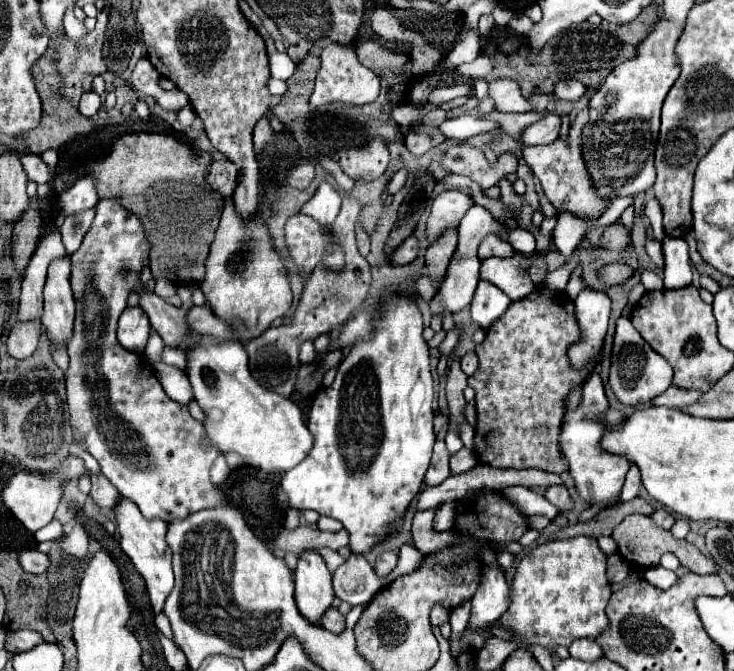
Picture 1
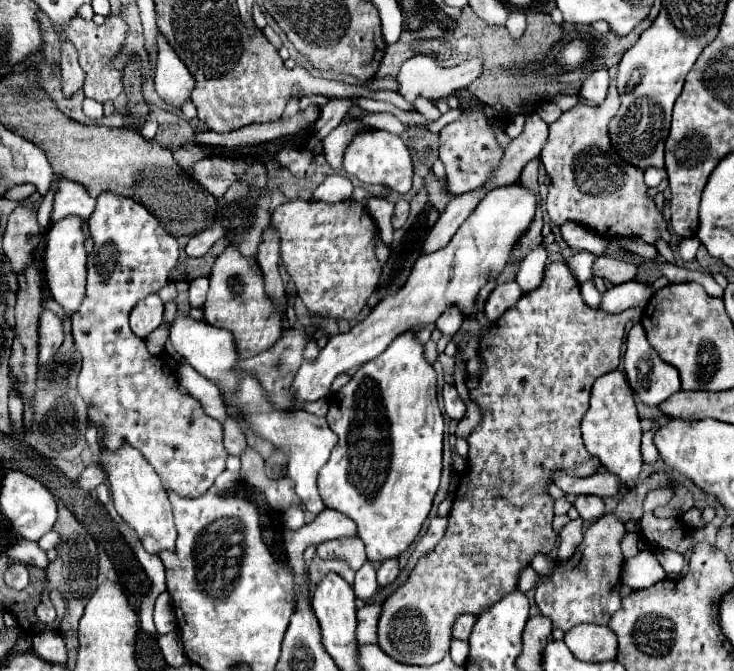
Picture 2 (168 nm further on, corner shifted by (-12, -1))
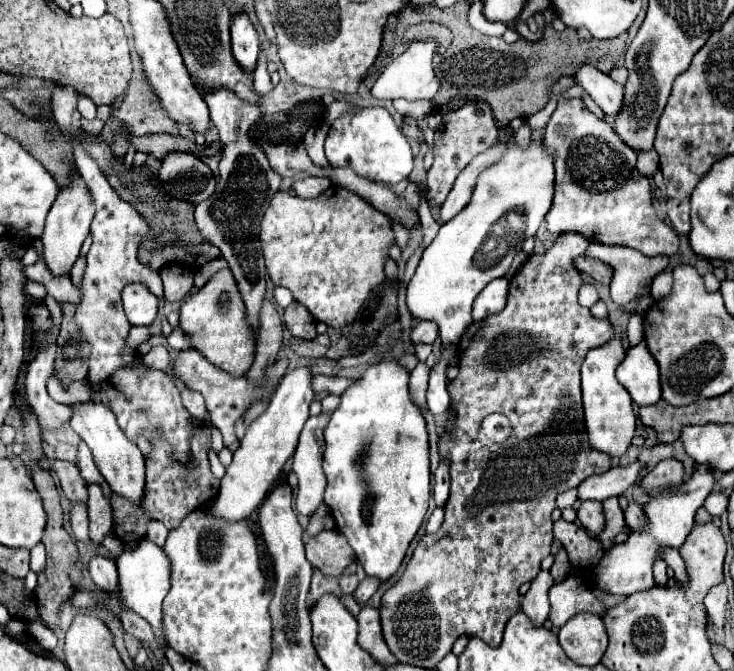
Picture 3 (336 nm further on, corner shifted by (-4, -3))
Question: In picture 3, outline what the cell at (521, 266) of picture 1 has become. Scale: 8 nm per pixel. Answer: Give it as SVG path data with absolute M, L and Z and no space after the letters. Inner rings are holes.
M590 243L586 255L596 257L612 267L612 271L614 271L612 285L610 285L612 301L618 305L628 305L630 301L638 301L636 303L638 315L644 315L644 311L648 311L650 305L654 303L654 297L650 295L650 283L656 275L660 275L668 267L668 261L670 261L666 255L656 255L656 257L648 259L648 255L640 255L640 251L632 251L630 247L604 247L600 243Z

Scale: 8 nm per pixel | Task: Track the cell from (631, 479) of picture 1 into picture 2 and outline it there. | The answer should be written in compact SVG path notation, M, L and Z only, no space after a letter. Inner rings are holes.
M654 419L654 421L652 421L652 429L642 435L642 457L644 457L644 463L646 463L646 465L654 465L654 463L658 461L658 449L656 449L656 445L654 445L654 441L652 441L658 425L660 425L660 423Z

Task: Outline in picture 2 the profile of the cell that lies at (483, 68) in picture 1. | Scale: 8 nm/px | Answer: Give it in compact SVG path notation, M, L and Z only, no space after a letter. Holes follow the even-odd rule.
M414 55L412 59L408 59L408 61L402 65L402 69L400 69L398 77L396 77L398 83L400 83L398 93L400 93L406 101L410 101L410 103L414 101L416 95L422 95L422 97L426 97L426 99L430 99L430 101L436 101L436 99L440 99L440 97L444 97L444 95L452 95L456 89L468 87L468 85L474 83L482 73L484 73L484 61L478 59L478 57L468 59L468 61L462 61L462 63L456 65L456 67L444 69L444 67L436 65L436 61L430 59L430 57Z

